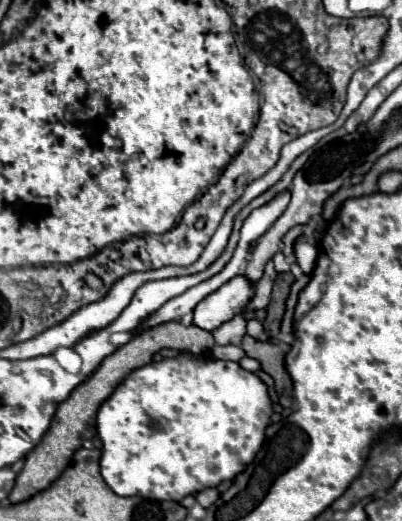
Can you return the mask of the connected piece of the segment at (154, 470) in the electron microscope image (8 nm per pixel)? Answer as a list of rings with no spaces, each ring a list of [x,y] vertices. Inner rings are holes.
[[[175,356],[165,358],[161,362],[151,362],[143,368],[137,368],[131,372],[117,388],[115,392],[101,404],[97,412],[97,432],[103,442],[103,456],[101,456],[101,476],[107,482],[107,486],[119,494],[119,496],[141,496],[149,500],[181,500],[189,494],[197,494],[205,488],[213,488],[223,480],[233,480],[239,472],[245,470],[245,466],[255,458],[257,450],[261,448],[265,440],[265,426],[269,426],[271,416],[271,400],[267,394],[267,386],[253,374],[243,370],[237,362],[223,362],[223,360],[207,360],[203,356],[189,358],[189,356]]]

